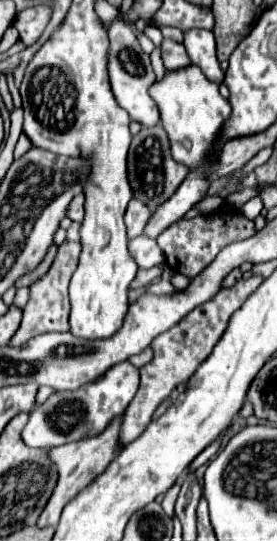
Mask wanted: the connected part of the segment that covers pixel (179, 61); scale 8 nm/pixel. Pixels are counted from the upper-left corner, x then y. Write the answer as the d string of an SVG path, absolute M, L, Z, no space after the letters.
M170 39L162 41L162 61L170 71L178 71L190 65L190 57L186 55L184 45Z

